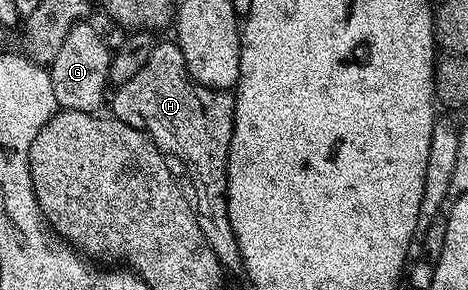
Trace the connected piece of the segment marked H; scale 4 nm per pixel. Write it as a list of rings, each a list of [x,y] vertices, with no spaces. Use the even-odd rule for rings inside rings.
[[[173,40],[161,42],[157,47],[154,45],[150,49],[150,59],[143,68],[132,76],[131,80],[116,87],[111,94],[112,117],[131,128],[144,130],[170,159],[178,158],[182,168],[189,173],[189,178],[193,181],[192,197],[195,199],[195,209],[199,215],[199,228],[203,228],[207,244],[211,244],[215,256],[226,271],[242,269],[239,244],[235,240],[235,232],[231,232],[227,216],[227,160],[233,131],[233,100],[232,93],[212,90],[209,86],[194,82],[183,60],[181,47]]]

